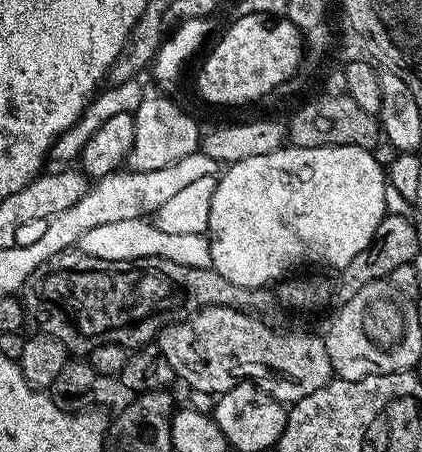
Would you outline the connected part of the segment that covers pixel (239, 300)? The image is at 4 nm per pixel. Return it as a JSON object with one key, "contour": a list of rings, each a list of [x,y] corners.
{"contour":[[[82,251],[59,253],[43,260],[33,275],[23,284],[21,300],[27,320],[45,337],[51,337],[65,346],[71,355],[89,355],[102,345],[121,345],[128,351],[147,347],[158,338],[166,325],[185,321],[200,309],[210,305],[243,307],[248,303],[248,290],[231,285],[216,269],[185,267],[160,257],[142,257],[136,261],[110,261],[97,259]]]}

